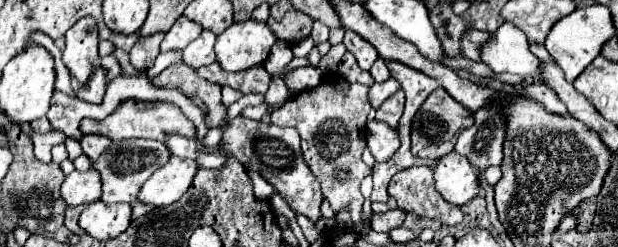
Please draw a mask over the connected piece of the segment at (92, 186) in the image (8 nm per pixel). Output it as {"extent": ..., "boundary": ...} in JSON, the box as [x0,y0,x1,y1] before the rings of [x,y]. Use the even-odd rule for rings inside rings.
{"extent":[61,169,101,207],"boundary":[[[89,169],[85,173],[73,171],[65,177],[61,185],[61,197],[69,207],[77,205],[89,205],[99,201],[101,197],[101,181],[99,173],[95,169]]]}

